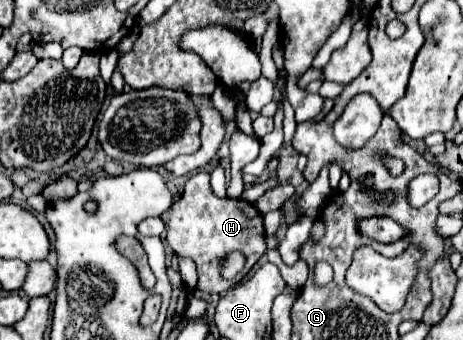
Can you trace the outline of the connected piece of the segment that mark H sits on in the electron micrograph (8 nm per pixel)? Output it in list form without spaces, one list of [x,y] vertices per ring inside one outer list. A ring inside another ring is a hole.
[[[198,172],[192,178],[186,180],[182,196],[170,206],[168,212],[164,212],[166,222],[166,242],[168,246],[182,258],[192,258],[198,266],[198,290],[204,290],[208,294],[220,294],[236,286],[250,268],[260,260],[260,256],[266,252],[264,242],[264,220],[262,214],[256,212],[256,208],[250,202],[244,200],[232,200],[232,198],[218,198],[210,190],[210,174]],[[238,250],[246,256],[246,268],[234,276],[234,280],[222,280],[218,276],[218,256]]]

